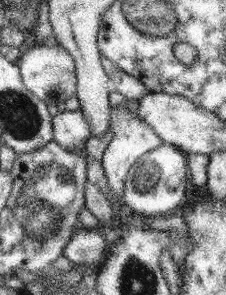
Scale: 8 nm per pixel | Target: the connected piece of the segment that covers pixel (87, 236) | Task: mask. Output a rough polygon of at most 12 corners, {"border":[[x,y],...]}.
{"border":[[82,227],[63,249],[76,265],[101,268],[110,253],[97,229]]}

